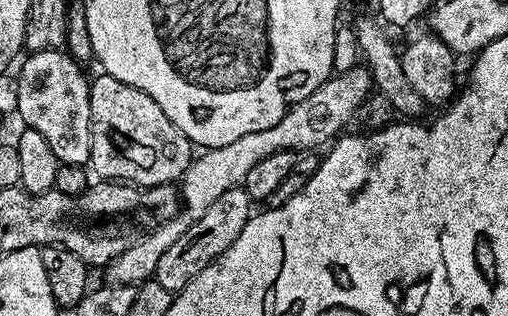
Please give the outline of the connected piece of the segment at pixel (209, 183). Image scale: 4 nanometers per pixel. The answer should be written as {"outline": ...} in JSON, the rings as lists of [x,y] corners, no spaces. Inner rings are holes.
{"outline":[[[356,64],[351,70],[336,73],[328,78],[325,84],[321,84],[321,88],[317,88],[309,96],[305,96],[305,100],[292,106],[281,121],[273,124],[273,128],[265,128],[261,132],[249,132],[241,136],[241,140],[233,140],[233,144],[228,146],[204,149],[200,153],[203,155],[200,158],[198,155],[192,161],[191,167],[183,173],[182,209],[168,222],[146,234],[137,244],[133,244],[133,248],[121,252],[121,256],[114,258],[105,267],[106,281],[112,286],[133,287],[148,281],[155,273],[161,252],[165,252],[165,248],[170,248],[181,237],[181,232],[185,232],[194,222],[201,220],[201,216],[205,216],[205,211],[209,209],[209,204],[213,204],[213,200],[217,200],[221,192],[242,187],[245,176],[249,176],[249,168],[253,168],[253,164],[274,154],[296,152],[295,150],[315,152],[318,151],[318,146],[326,147],[334,143],[335,139],[350,127],[347,125],[351,120],[353,122],[353,112],[358,111],[372,90],[371,71],[366,65]]]}

